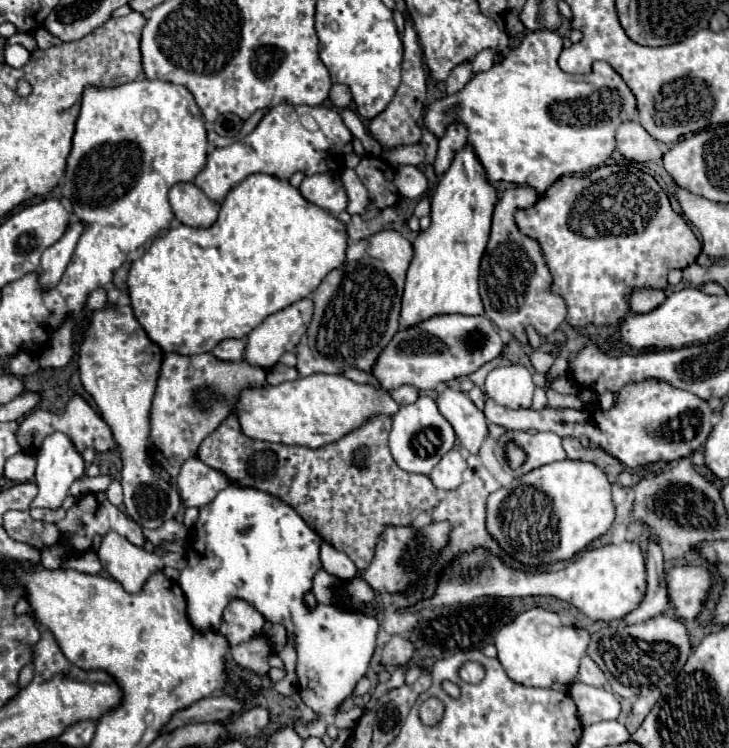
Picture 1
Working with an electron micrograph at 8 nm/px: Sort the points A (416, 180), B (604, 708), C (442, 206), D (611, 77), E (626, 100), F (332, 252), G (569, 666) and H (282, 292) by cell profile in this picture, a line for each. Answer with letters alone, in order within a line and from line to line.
A
B
C
D E
F H
G

